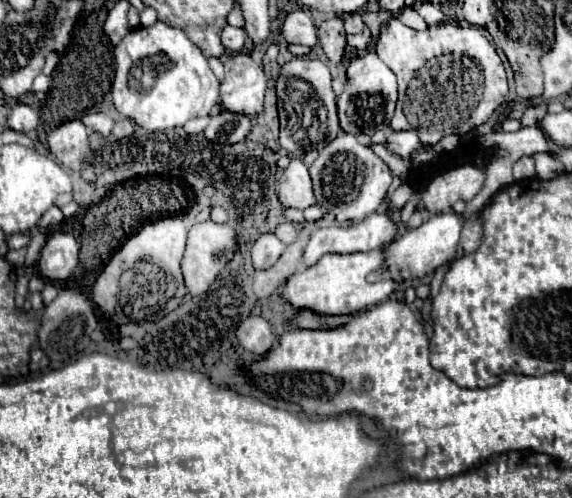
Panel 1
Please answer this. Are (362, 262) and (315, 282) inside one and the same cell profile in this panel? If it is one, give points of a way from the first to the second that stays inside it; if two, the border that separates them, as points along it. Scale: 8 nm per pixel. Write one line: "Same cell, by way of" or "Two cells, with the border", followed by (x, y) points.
Same cell, by way of (329, 285)

